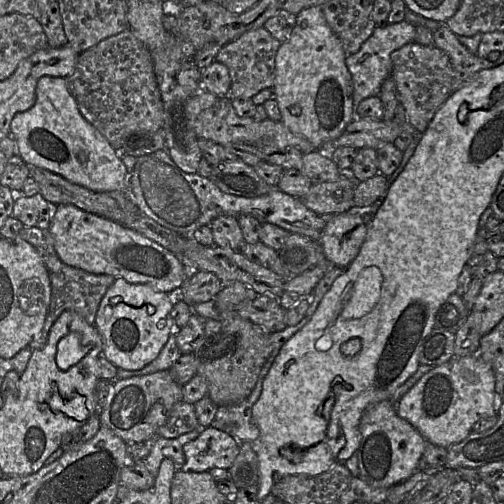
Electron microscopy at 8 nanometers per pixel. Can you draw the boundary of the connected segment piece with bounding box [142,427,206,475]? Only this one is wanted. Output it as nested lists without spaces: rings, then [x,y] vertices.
[[[198,427],[197,429],[182,434],[176,438],[155,437],[151,440],[149,454],[142,460],[142,462],[153,475],[157,475],[160,464],[165,458],[174,461],[176,470],[182,470],[182,466],[186,460],[183,448],[185,444],[196,439],[203,428],[206,427]]]

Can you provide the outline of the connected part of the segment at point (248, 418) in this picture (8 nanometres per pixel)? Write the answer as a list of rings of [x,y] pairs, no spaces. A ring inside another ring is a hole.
[[[258,379],[251,394],[242,402],[221,406],[208,426],[225,431],[239,441],[251,443],[256,454],[260,448],[260,429],[252,417],[252,407],[261,394],[263,380]]]

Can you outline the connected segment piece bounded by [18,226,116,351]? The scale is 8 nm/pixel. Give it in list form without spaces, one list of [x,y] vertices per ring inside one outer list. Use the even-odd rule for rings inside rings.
[[[24,226],[18,237],[31,244],[37,250],[48,270],[51,282],[51,299],[43,329],[28,347],[34,351],[44,348],[52,325],[64,311],[74,311],[81,315],[89,324],[94,325],[100,302],[116,278],[110,275],[92,274],[65,264],[55,251],[54,239],[48,229]]]

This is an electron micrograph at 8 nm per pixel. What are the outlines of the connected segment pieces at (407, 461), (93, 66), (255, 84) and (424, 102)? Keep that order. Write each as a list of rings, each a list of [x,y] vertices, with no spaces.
[[[391,400],[369,407],[360,422],[358,457],[359,477],[374,487],[391,488],[419,470],[426,438],[408,421],[401,418]]]
[[[127,29],[107,37],[79,53],[74,72],[66,78],[68,89],[77,101],[79,110],[116,149],[138,132],[156,132],[163,125],[163,102],[154,70],[152,53]]]
[[[261,27],[249,30],[239,38],[220,47],[215,61],[227,66],[231,78],[230,98],[249,98],[264,89],[272,89],[275,79],[275,57],[281,42]]]
[[[411,42],[391,55],[393,78],[400,104],[405,109],[408,124],[417,132],[427,130],[436,112],[451,93],[453,69],[448,55],[436,47]]]

